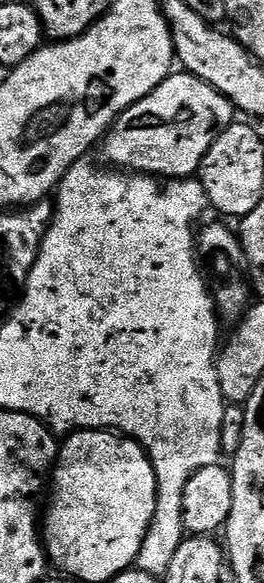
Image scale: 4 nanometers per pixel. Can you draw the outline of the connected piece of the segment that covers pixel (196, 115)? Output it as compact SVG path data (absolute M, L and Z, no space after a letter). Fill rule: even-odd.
M173 73L163 79L149 95L142 97L142 101L121 113L103 140L102 148L108 154L107 162L113 168L166 179L186 179L199 172L200 162L206 157L210 145L233 121L234 108L227 95L198 77L187 73Z

